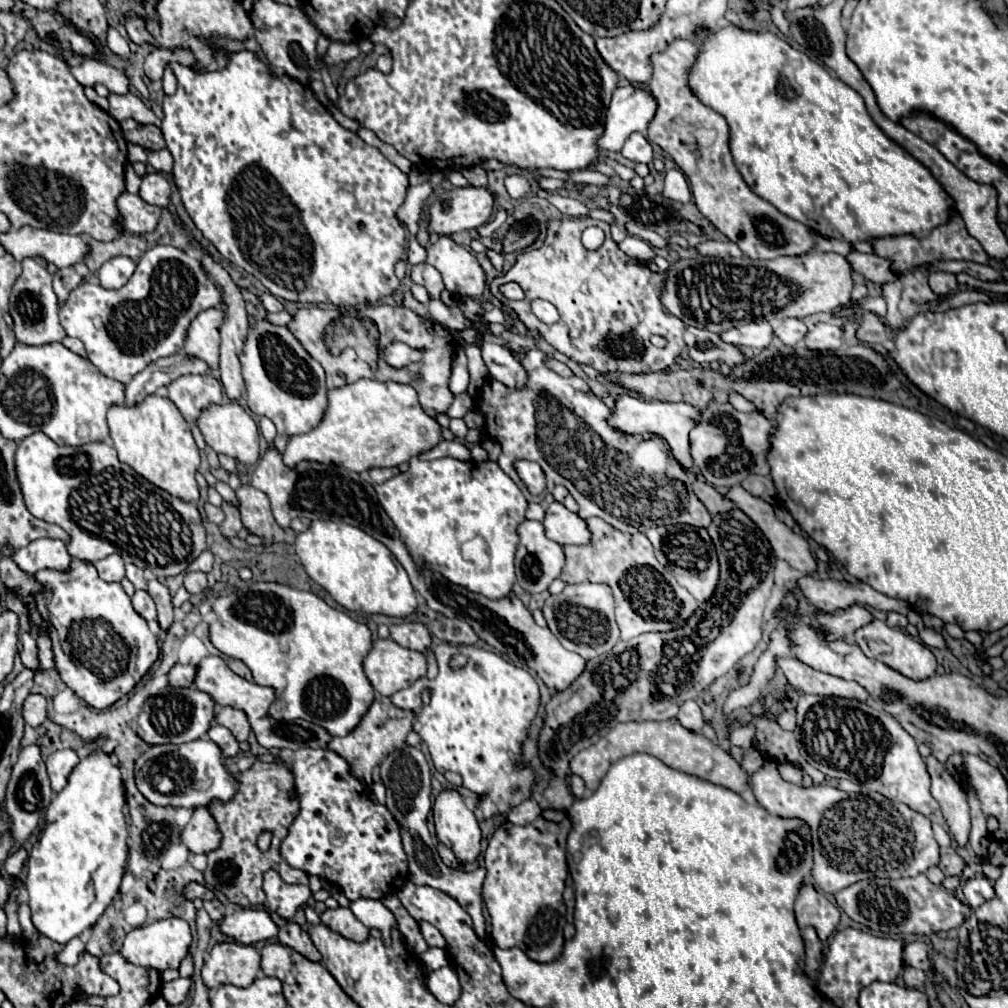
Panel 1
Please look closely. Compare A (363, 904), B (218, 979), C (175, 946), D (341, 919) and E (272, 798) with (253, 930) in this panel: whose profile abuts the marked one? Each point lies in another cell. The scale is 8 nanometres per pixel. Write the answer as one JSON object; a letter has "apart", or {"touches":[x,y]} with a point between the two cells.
{"A":"apart","B":{"touches":[239,943]},"C":"apart","D":"apart","E":{"touches":[251,906]}}

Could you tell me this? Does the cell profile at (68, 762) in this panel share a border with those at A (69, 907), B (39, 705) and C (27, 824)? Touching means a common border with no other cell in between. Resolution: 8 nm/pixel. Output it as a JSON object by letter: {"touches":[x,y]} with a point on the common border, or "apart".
{"A":{"touches":[68,777]},"B":"apart","C":{"touches":[48,775]}}

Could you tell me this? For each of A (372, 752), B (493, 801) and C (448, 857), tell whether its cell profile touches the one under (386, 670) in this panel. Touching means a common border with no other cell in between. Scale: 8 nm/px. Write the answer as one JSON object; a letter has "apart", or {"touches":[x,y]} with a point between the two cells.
{"A":{"touches":[383,695]},"B":{"touches":[408,686]},"C":"apart"}

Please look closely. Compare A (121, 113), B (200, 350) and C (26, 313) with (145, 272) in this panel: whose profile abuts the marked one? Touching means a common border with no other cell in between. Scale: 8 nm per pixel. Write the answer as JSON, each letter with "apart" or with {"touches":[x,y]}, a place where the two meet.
{"A":"apart","B":{"touches":[194,319]},"C":{"touches":[60,320]}}

